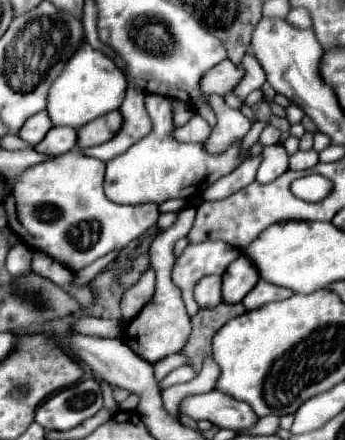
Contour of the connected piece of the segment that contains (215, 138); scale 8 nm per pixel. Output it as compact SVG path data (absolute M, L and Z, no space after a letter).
M210 94L208 102L215 112L217 123L206 140L208 152L222 152L226 150L234 140L244 138L252 126L252 122L239 109L231 109L224 104L224 100L218 94Z

